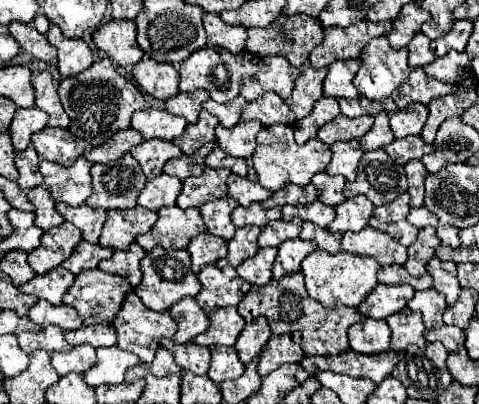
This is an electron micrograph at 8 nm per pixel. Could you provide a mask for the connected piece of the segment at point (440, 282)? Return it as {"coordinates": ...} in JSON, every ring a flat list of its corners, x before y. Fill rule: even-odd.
{"coordinates":[[434,257,428,267,426,267,428,275,432,275,434,279,434,289,438,289,440,293,446,295,448,305,454,305,454,301,460,295,460,283,456,279,456,263,452,261,440,261,438,257]]}

